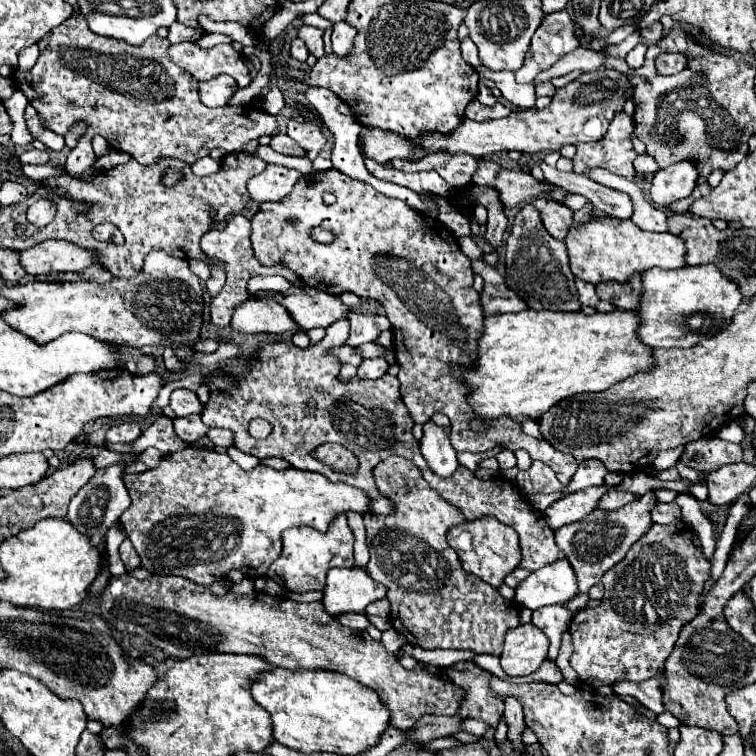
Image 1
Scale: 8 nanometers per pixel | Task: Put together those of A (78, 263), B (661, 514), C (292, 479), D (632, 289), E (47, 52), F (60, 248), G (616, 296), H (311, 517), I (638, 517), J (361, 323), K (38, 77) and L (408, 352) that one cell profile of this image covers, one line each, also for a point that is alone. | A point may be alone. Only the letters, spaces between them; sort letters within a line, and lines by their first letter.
A F
B
C H
D G
E K
I
J
L

